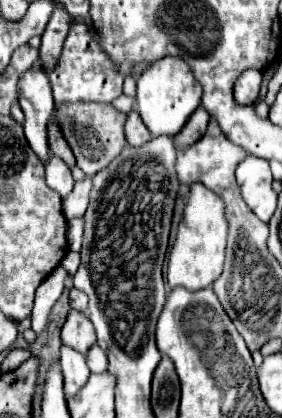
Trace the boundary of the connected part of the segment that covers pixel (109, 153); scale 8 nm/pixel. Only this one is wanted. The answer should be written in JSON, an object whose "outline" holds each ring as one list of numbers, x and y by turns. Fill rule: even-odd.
{"outline":[[60,104,60,108,56,108,56,120,68,146,76,156,78,168,88,176,106,168,122,152,126,144,126,114,118,112,112,104]]}

